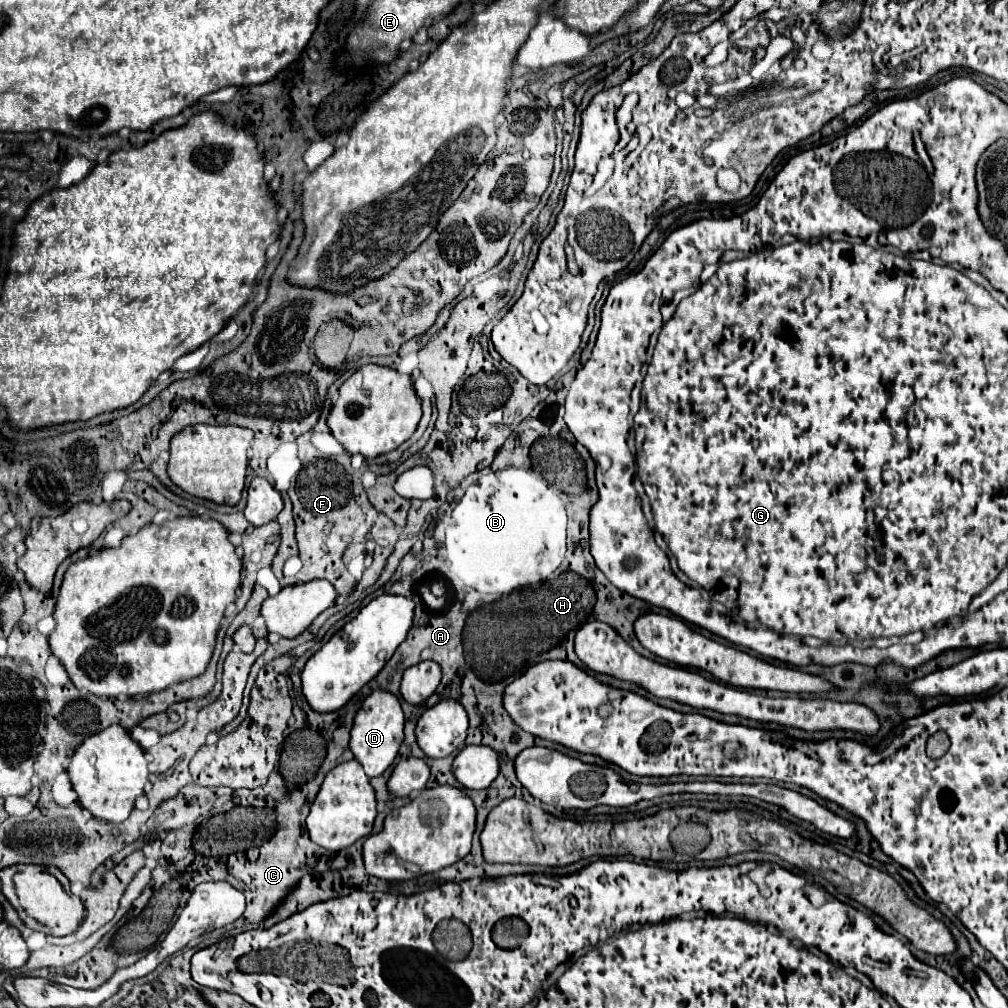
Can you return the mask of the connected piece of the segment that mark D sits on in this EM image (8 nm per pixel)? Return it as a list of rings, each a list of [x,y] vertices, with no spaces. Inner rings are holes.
[[[373,691],[371,695],[364,698],[363,707],[355,715],[355,725],[351,729],[351,751],[355,759],[363,765],[367,777],[379,777],[387,767],[393,765],[397,751],[403,743],[403,709],[399,703],[399,697],[389,691]]]

